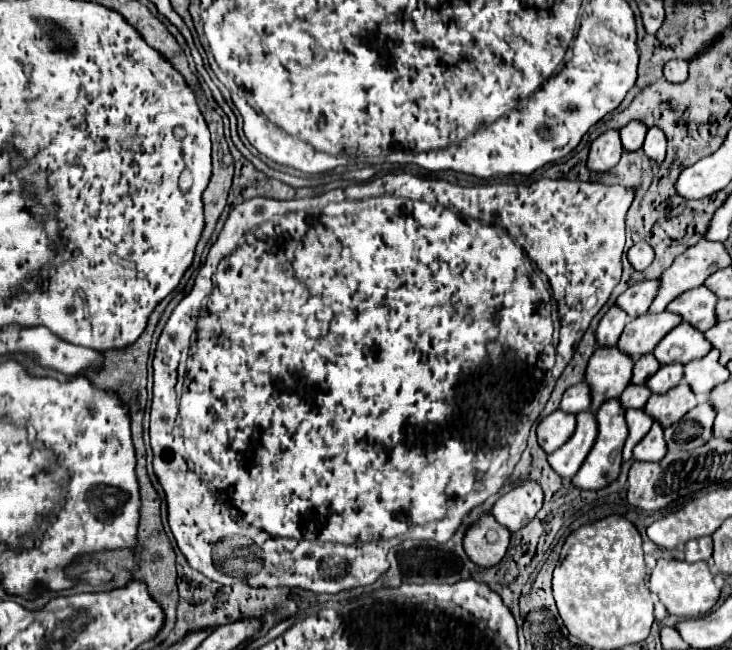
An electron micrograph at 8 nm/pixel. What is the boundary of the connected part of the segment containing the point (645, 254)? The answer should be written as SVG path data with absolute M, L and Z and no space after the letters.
M637 242L635 246L631 246L631 248L629 248L627 258L629 258L629 262L631 262L631 266L633 266L635 270L645 270L645 268L653 262L655 252L653 252L653 248L651 248L649 244Z

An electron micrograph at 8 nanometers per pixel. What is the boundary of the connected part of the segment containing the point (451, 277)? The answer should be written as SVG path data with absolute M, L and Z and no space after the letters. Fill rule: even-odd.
M406 171L399 173L389 173L387 176L377 176L369 182L361 182L361 184L349 184L347 188L337 188L325 194L317 194L313 198L303 198L303 200L273 200L273 198L251 198L239 206L235 206L229 212L229 218L223 226L223 230L219 232L219 238L215 240L215 244L211 246L207 260L203 264L203 268L199 270L197 278L195 278L195 286L193 290L179 302L179 306L173 310L165 332L161 334L159 340L159 350L155 350L155 358L153 358L153 404L151 404L151 448L153 448L153 470L165 490L167 496L167 510L169 510L169 526L171 532L177 540L179 550L183 552L183 556L187 558L189 566L199 570L203 576L219 582L219 584L235 584L235 582L245 582L249 586L255 588L275 588L275 586L297 586L303 590L311 590L311 592L327 592L327 594L337 594L341 590L351 590L357 586L369 586L373 584L387 568L387 552L409 538L423 538L423 540L435 540L435 542L447 542L455 530L459 528L461 520L469 514L471 508L475 508L477 504L481 504L491 495L496 494L499 488L503 486L505 478L513 472L513 466L517 464L521 450L527 446L527 436L529 430L533 426L533 422L539 418L541 410L545 408L551 390L557 382L557 378L561 376L563 368L569 364L569 360L575 354L577 344L581 342L583 334L587 332L591 320L595 318L595 314L603 308L603 304L609 300L613 288L619 284L621 278L621 258L623 258L625 247L625 214L629 210L629 206L635 200L635 190L625 188L625 186L605 186L599 182L577 182L571 180L543 180L534 181L532 184L514 184L511 182L505 183L486 183L472 186L461 186L457 183L449 182L441 178L418 177ZM551 302L557 304L557 318L559 318L559 342L555 346L553 342L553 316L551 316ZM173 330L183 338L171 338ZM187 334L191 338L191 346L189 346L189 358L187 358L187 372L185 372L185 382L181 386L181 392L177 392L177 382L179 382L179 344L175 342L173 348L173 340L183 340L183 348L187 348ZM279 538L293 538L299 542L277 542Z

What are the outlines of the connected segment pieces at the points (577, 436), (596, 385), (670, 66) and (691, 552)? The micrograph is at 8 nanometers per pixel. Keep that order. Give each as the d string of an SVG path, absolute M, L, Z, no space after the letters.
M591 410L579 412L577 414L577 428L573 436L563 444L559 450L549 454L549 464L551 468L563 476L563 478L573 478L581 464L585 462L587 454L591 452L595 440L597 440L597 420Z
M617 346L595 350L585 372L585 380L587 384L591 384L593 412L603 404L603 400L621 396L623 388L627 388L627 384L631 382L633 364L635 360L629 354L621 352Z
M681 58L669 60L665 64L665 78L669 82L683 82L683 80L687 80L687 68L689 68L687 60L681 60Z
M703 536L699 540L691 540L685 544L685 560L687 562L699 562L699 560L711 560L713 554L713 542L711 536Z

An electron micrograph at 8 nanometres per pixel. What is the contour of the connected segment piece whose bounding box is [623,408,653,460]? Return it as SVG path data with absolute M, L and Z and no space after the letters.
M629 408L627 414L625 414L625 420L627 420L627 426L629 426L629 438L627 438L627 444L623 448L623 460L631 460L633 448L649 432L653 418L647 412L643 412L641 408Z

